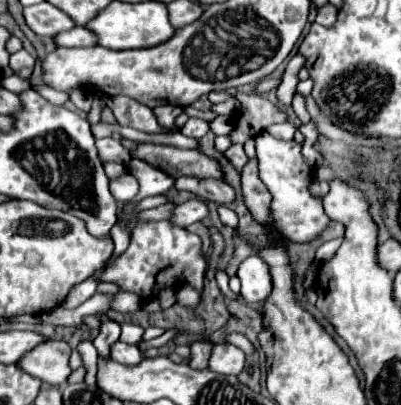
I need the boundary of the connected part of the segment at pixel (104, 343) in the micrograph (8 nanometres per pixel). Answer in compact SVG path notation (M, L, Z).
M96 315L96 317L100 319L100 333L94 339L94 347L98 349L100 355L108 357L110 355L110 345L114 341L118 341L118 337L120 337L120 325L106 315Z

